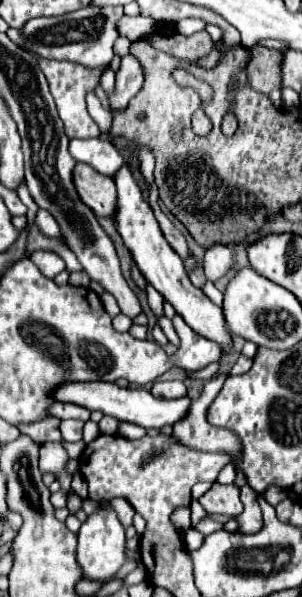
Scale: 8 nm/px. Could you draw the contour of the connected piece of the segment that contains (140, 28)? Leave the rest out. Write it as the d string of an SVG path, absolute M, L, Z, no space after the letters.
M123 16L123 18L119 20L117 30L119 30L121 36L129 38L131 42L135 42L135 40L139 40L141 36L153 32L155 26L159 26L159 22L153 20L153 18L143 18L143 16Z

